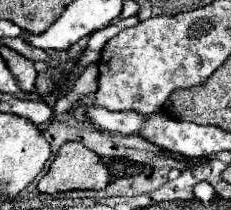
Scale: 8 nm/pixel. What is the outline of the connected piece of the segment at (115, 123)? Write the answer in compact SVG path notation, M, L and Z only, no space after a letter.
M93 94L91 96L83 96L79 100L79 104L87 104L87 118L99 126L101 130L109 130L109 132L121 132L121 134L137 134L141 128L141 122L145 120L141 114L129 110L129 112L111 112L105 108L93 108Z

